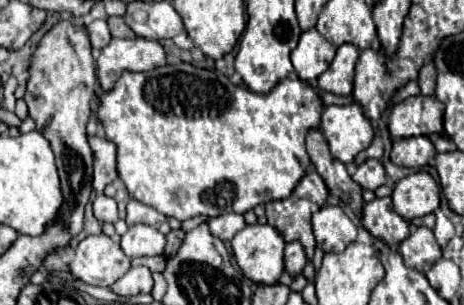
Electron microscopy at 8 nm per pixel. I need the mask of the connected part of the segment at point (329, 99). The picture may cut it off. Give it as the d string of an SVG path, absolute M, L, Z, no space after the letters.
M327 92L320 93L319 96L320 96L321 100L323 100L324 106L329 106L329 105L333 105L333 104L344 105L344 104L348 104L350 102L351 103L354 102L354 99L352 96L350 99L350 96L342 97L342 96L337 96L335 94L327 93Z

